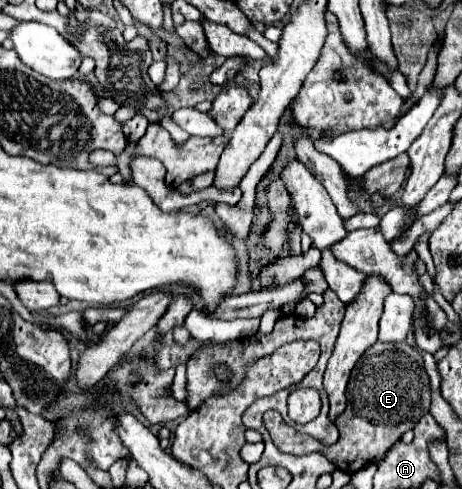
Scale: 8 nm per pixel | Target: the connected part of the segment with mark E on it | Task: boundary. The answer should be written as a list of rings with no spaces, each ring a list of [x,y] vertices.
[[[376,341],[372,347],[366,349],[366,353],[358,359],[348,391],[346,391],[346,411],[336,417],[336,427],[340,431],[340,437],[334,445],[322,445],[318,439],[298,433],[294,427],[286,425],[280,413],[268,411],[264,415],[266,429],[274,441],[274,445],[290,455],[308,455],[320,451],[324,457],[328,457],[330,463],[336,465],[336,469],[346,473],[356,473],[358,469],[372,463],[374,457],[388,451],[392,443],[396,443],[404,431],[414,429],[412,417],[420,417],[428,413],[430,405],[430,379],[424,369],[422,355],[410,347],[406,341],[402,343],[382,343]]]

